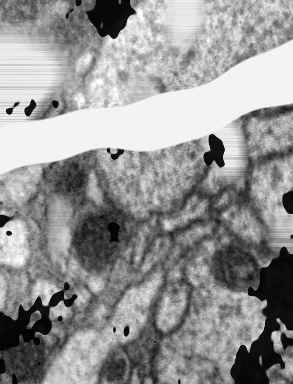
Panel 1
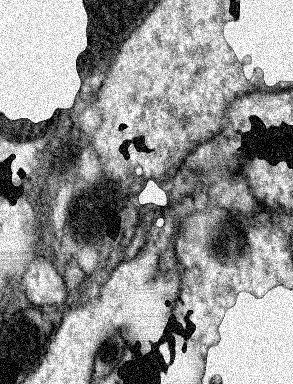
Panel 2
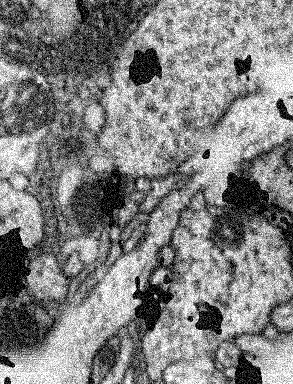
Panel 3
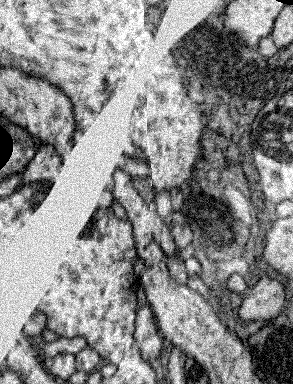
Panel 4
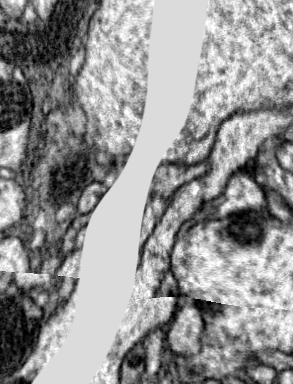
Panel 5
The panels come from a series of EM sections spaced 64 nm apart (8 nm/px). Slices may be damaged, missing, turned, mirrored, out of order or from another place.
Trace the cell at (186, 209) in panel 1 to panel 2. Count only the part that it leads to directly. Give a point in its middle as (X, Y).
(185, 183)

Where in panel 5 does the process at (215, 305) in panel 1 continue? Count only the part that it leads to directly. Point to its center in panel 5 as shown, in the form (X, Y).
(251, 281)

